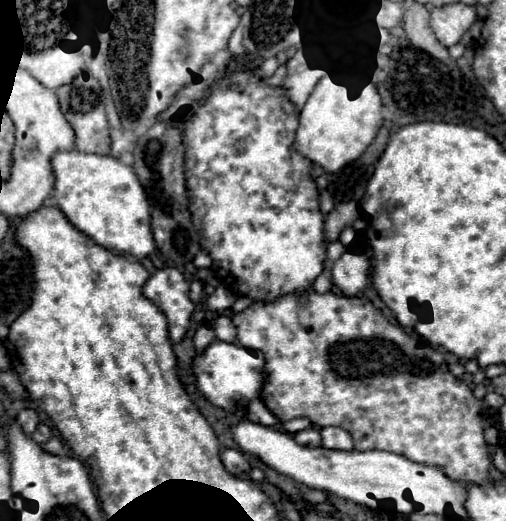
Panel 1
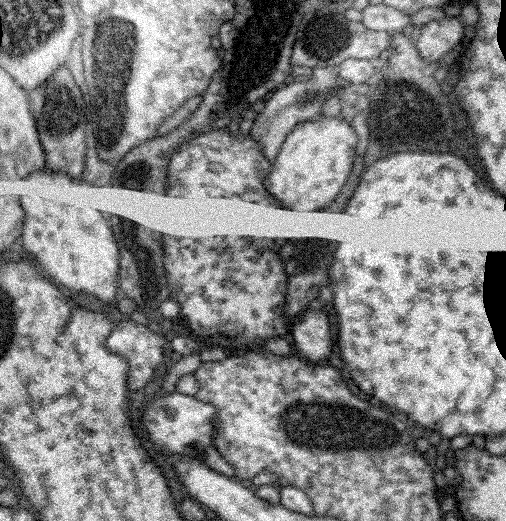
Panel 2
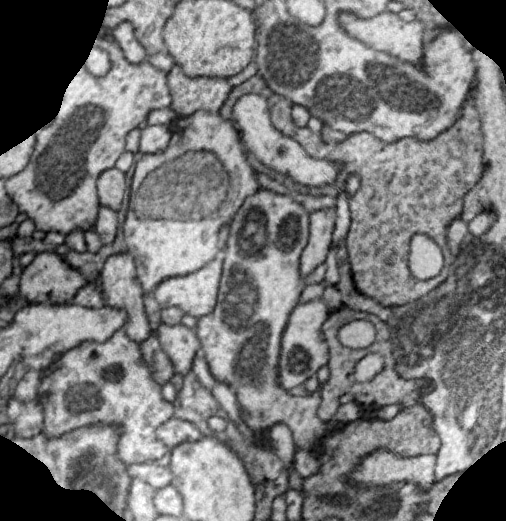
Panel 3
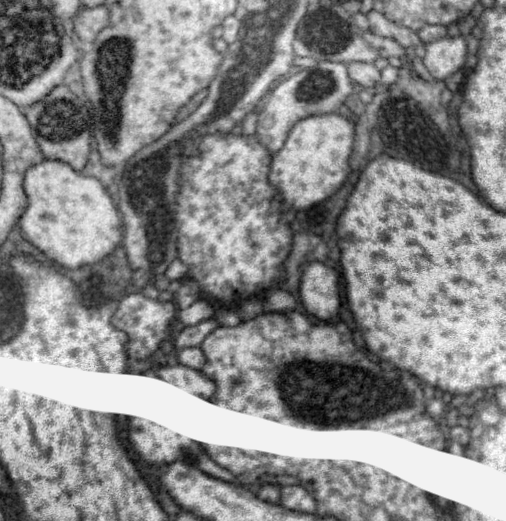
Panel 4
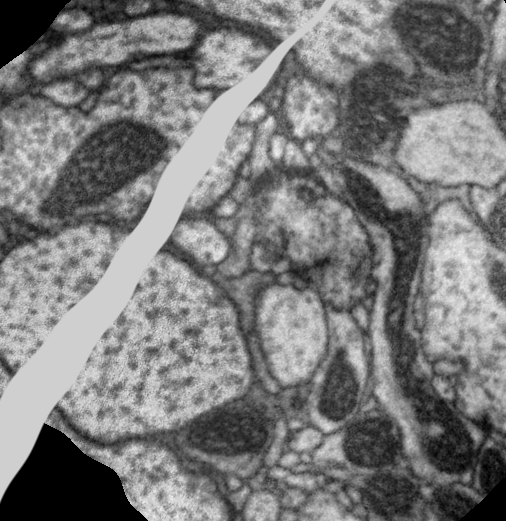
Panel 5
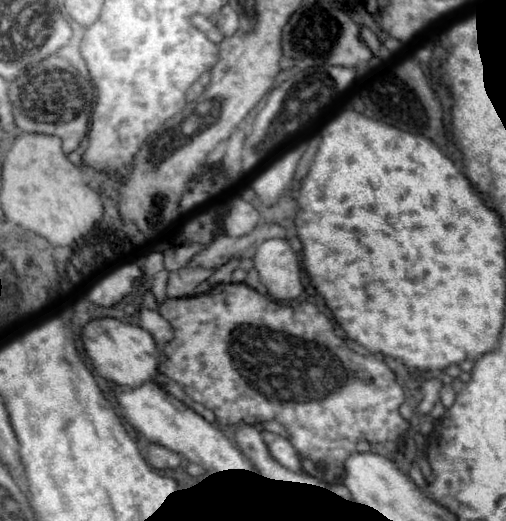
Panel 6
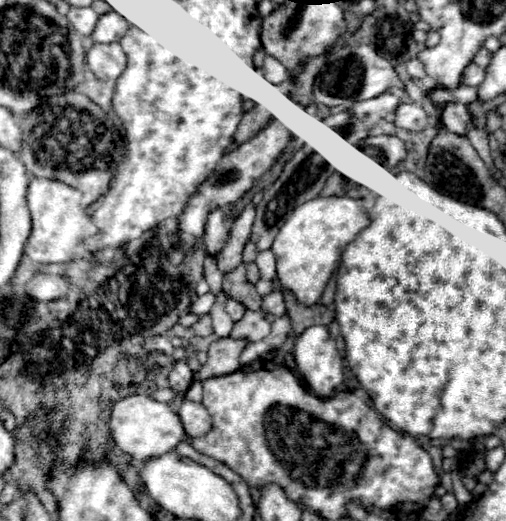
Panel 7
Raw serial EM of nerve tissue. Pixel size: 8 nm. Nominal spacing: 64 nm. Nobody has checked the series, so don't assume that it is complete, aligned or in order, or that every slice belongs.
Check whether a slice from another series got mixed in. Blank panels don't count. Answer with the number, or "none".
3

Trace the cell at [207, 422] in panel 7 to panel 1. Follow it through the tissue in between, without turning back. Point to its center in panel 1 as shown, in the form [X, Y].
[225, 331]

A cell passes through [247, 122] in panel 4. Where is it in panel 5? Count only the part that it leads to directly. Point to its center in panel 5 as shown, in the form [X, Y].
[360, 315]

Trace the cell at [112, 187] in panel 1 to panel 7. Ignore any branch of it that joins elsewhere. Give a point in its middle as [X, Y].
[59, 225]

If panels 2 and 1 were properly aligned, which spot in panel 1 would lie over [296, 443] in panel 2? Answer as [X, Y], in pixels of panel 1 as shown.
[336, 381]

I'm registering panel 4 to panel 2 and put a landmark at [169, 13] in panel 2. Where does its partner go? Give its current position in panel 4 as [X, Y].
[170, 11]

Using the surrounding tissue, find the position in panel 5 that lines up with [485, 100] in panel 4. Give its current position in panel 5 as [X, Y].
[204, 506]

